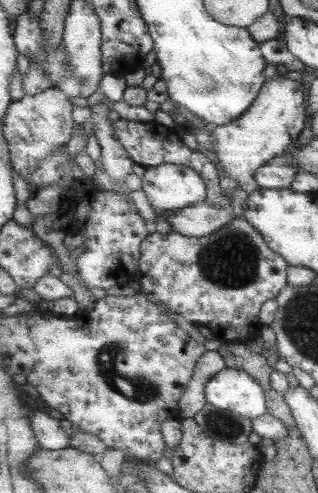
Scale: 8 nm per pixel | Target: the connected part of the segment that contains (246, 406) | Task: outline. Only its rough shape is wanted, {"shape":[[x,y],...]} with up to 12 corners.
{"shape":[[227,367],[207,383],[208,403],[252,420],[268,413],[266,391]]}

